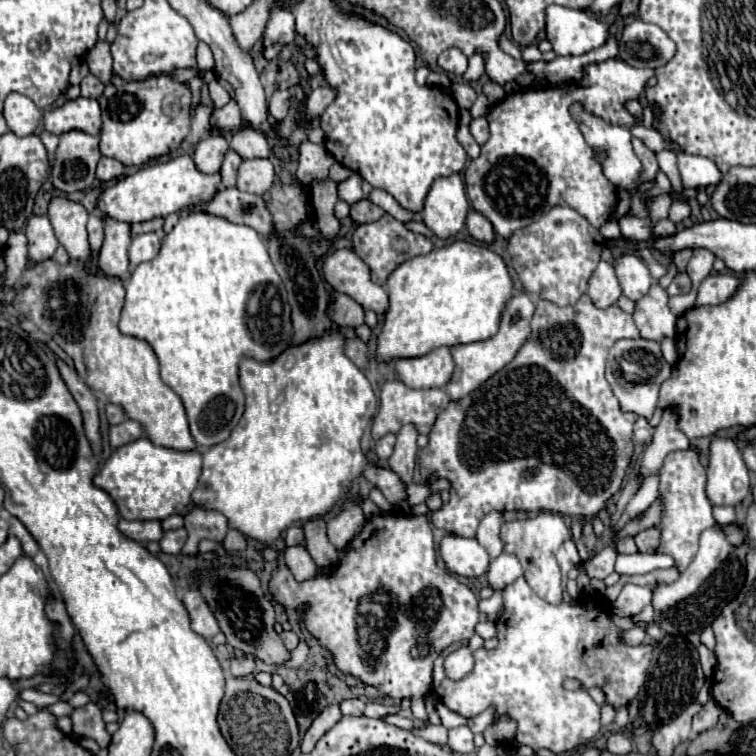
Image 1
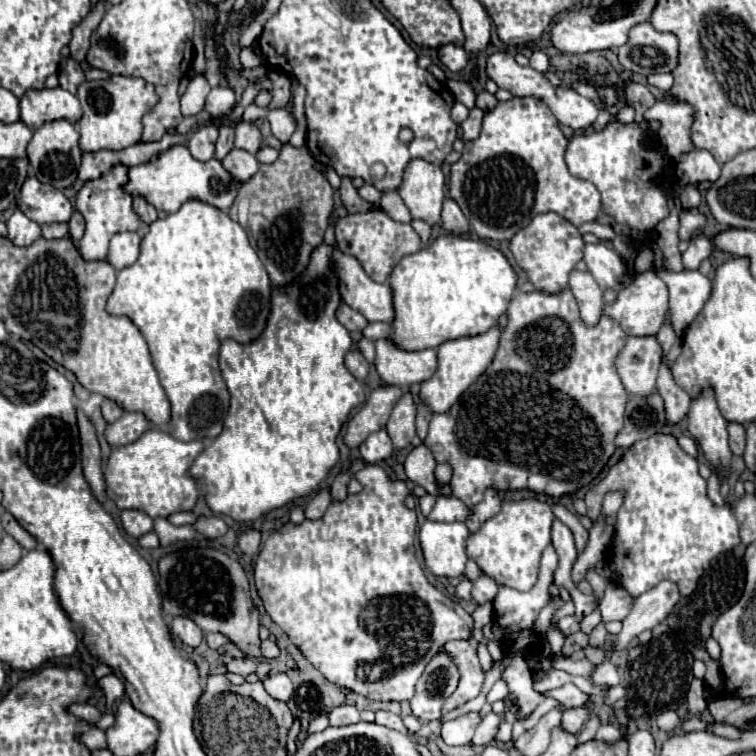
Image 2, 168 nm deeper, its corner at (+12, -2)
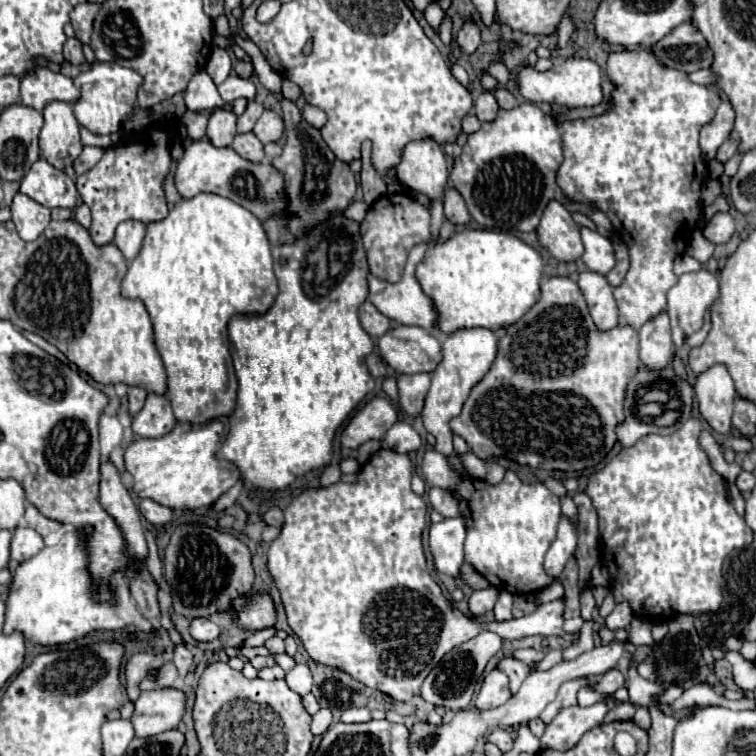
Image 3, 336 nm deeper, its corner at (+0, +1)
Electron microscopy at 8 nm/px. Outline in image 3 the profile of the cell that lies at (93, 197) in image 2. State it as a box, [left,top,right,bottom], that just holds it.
[76,129,172,245]

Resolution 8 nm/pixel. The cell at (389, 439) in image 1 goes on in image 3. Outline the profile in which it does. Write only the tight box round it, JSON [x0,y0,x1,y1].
[382,421,420,453]

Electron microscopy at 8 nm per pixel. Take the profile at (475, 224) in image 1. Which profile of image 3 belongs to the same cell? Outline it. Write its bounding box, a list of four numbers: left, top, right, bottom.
[444,187,470,225]

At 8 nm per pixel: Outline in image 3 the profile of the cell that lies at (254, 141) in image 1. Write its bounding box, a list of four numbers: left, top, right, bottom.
[254,109,284,145]

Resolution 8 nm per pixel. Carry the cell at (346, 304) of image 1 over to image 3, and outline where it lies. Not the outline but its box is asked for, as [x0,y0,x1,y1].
[360,301,390,337]

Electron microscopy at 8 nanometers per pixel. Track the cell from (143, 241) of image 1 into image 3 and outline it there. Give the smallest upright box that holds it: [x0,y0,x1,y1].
[114,221,146,261]

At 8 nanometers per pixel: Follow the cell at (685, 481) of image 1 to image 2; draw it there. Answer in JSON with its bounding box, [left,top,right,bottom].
[586,434,740,598]

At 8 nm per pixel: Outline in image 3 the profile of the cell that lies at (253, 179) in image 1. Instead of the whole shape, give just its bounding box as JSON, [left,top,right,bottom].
[232,131,264,163]

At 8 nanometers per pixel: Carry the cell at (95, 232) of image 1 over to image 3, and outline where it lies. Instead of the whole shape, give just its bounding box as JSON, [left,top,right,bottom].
[74,203,90,227]

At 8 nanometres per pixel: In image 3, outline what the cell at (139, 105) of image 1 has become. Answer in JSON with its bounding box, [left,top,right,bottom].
[72,61,142,135]

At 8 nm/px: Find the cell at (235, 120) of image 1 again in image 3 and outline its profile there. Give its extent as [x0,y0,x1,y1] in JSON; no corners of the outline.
[218,73,256,103]

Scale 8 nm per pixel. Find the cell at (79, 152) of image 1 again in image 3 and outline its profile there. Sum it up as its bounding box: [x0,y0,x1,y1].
[40,101,82,171]

